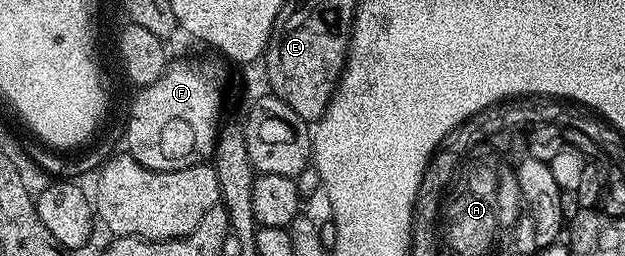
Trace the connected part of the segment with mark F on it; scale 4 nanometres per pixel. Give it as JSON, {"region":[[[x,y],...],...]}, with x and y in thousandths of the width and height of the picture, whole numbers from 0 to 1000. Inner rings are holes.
{"region":[[[275,250],[272,262],[261,273],[261,289],[248,313],[242,332],[230,332],[230,340],[224,344],[216,383],[210,395],[210,461],[203,473],[203,566],[200,566],[202,594],[210,602],[213,621],[219,621],[219,637],[226,637],[235,660],[250,660],[251,672],[261,676],[266,660],[278,660],[282,656],[283,629],[280,629],[280,613],[286,613],[293,598],[293,504],[291,488],[299,500],[299,551],[306,563],[306,598],[307,617],[312,621],[331,621],[339,609],[344,594],[344,563],[346,539],[350,535],[354,520],[354,492],[350,496],[350,348],[342,332],[341,320],[336,316],[334,305],[330,301],[328,289],[323,285],[318,270],[304,270],[299,254],[280,254]]]}

